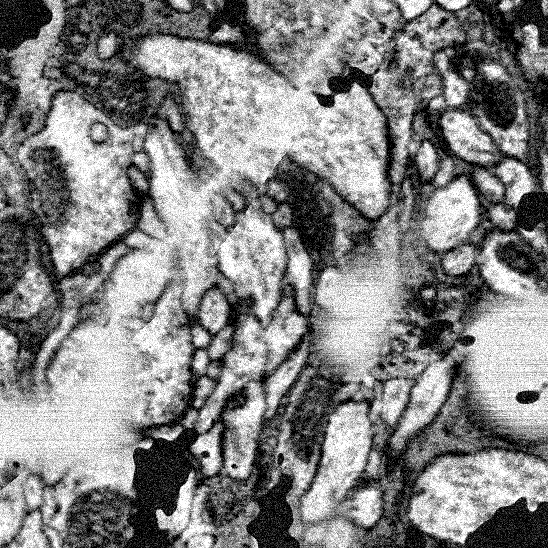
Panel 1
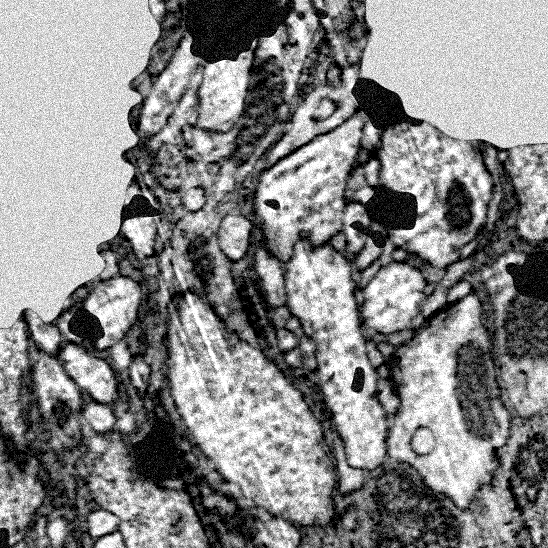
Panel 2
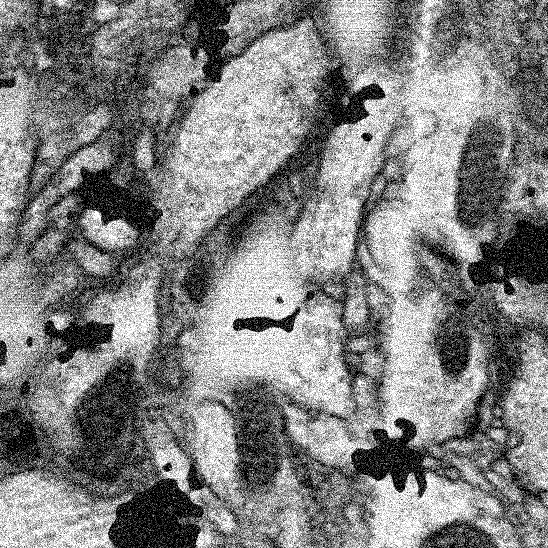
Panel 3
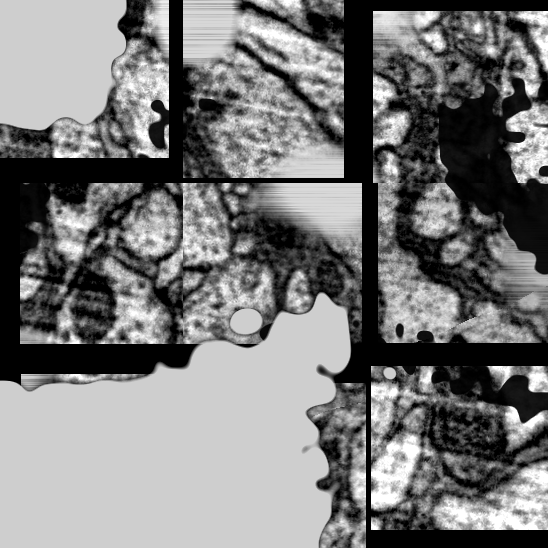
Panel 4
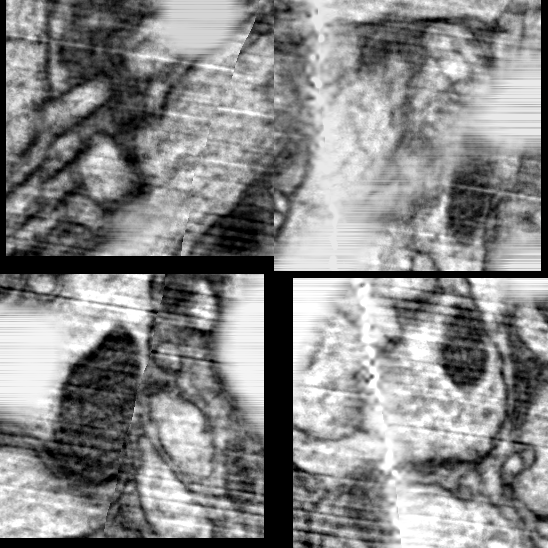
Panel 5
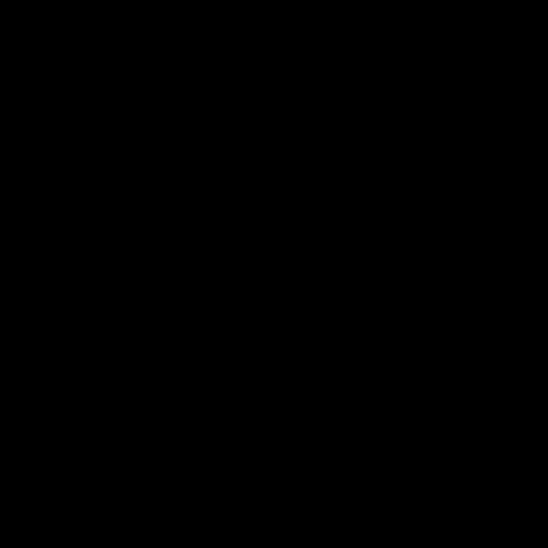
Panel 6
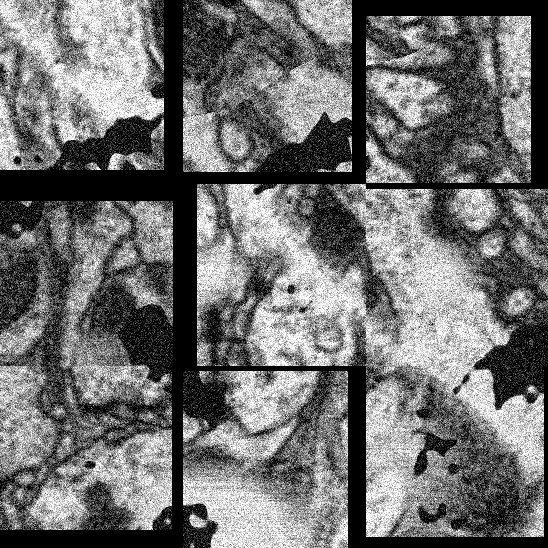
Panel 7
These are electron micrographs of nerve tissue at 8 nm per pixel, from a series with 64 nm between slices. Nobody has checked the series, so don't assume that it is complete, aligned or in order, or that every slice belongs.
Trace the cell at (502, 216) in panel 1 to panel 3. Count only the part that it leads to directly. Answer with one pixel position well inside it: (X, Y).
(45, 248)

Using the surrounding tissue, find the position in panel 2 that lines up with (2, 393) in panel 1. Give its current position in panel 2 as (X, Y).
(529, 186)

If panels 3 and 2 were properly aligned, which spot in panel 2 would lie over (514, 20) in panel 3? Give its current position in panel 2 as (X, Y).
(507, 546)

